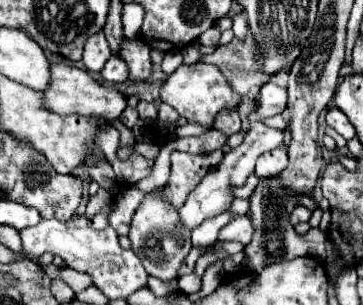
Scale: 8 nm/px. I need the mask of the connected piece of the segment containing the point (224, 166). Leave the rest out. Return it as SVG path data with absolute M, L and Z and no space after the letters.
M258 123L258 125L252 125L250 131L246 133L242 145L238 145L236 149L228 151L222 159L222 163L210 171L204 181L188 195L188 201L184 203L184 207L180 209L180 215L182 215L182 223L188 227L188 229L194 229L196 225L200 225L204 219L210 219L214 215L220 215L224 211L230 209L232 201L234 201L234 195L232 195L232 187L240 187L244 185L244 181L248 179L248 175L254 173L254 163L256 159L266 153L268 149L276 149L282 145L282 139L284 139L284 133L278 131L278 129L270 129L266 127L264 123Z

